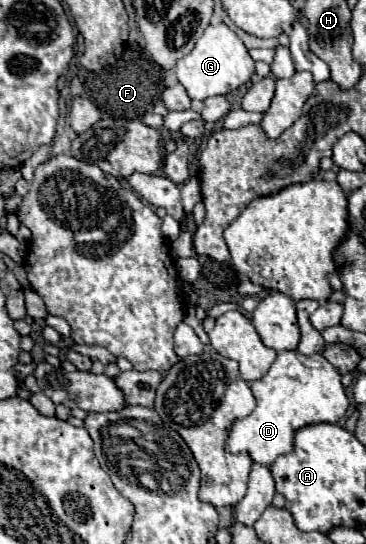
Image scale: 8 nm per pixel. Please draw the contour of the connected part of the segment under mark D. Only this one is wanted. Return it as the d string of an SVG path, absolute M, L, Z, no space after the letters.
M279 351L267 375L253 381L251 389L257 407L245 419L233 423L227 449L231 453L249 451L251 459L263 465L271 465L279 455L293 449L297 429L311 423L337 423L349 407L341 373L321 353L301 355L299 351Z

